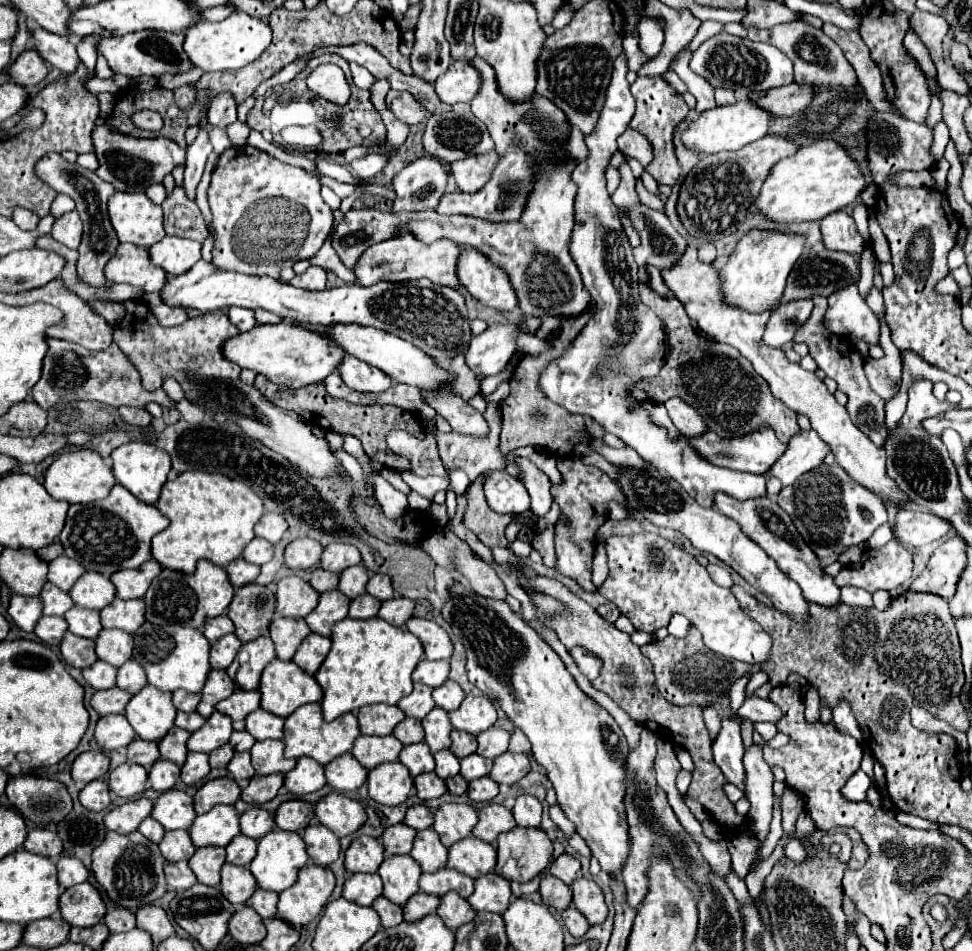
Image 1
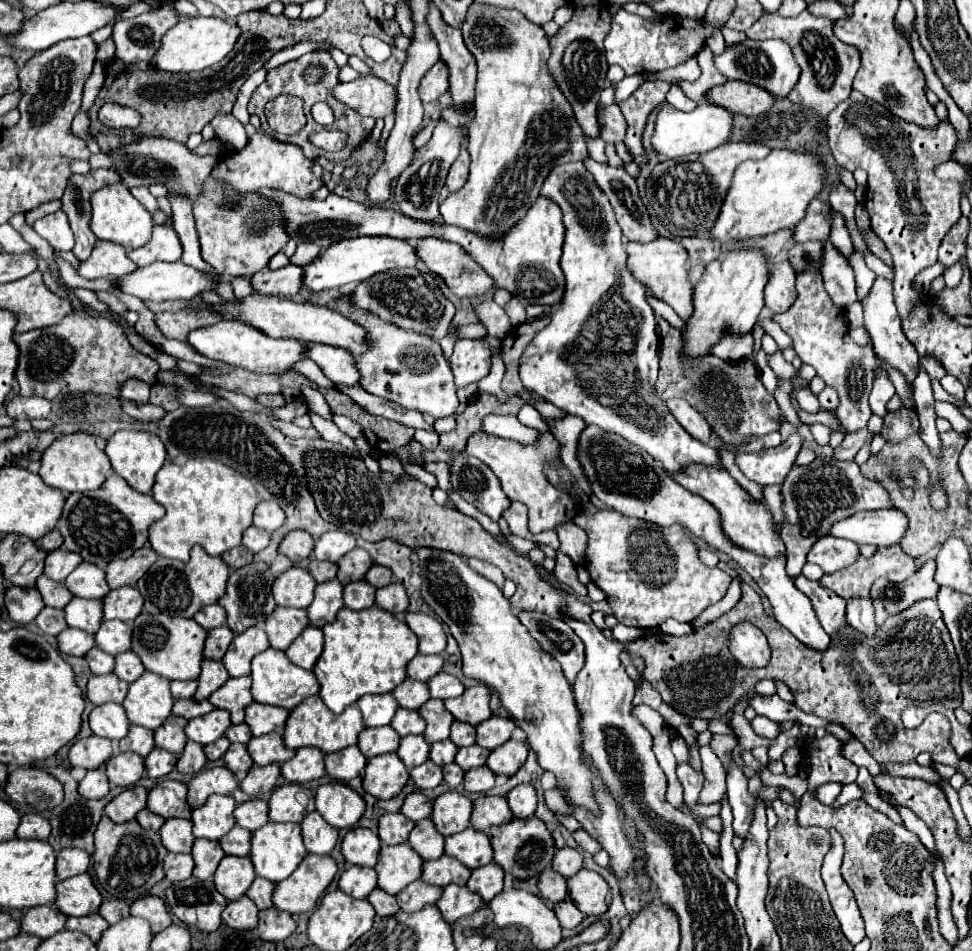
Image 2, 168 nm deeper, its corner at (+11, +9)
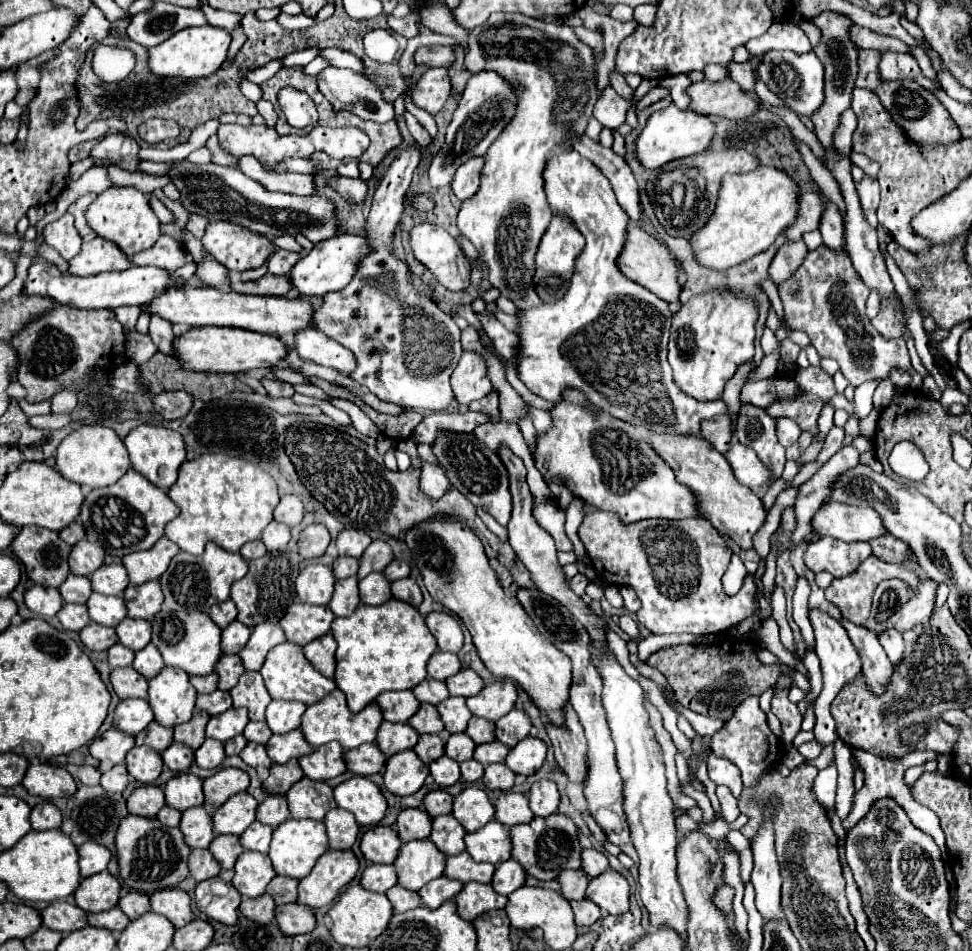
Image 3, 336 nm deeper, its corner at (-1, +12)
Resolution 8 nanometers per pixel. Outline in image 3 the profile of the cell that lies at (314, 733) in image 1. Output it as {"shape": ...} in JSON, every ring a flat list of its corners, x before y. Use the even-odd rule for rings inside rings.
{"shape":[[333,690,329,692,323,700,311,704,305,714,303,714,303,720,301,720,301,732,305,736,305,740,311,744,311,746,323,746,327,742,339,742,343,746,343,750,351,750,355,746,361,746,365,742,373,742,375,736,377,736,377,728,379,724,383,722,383,716,381,716,381,710,375,702,371,702,369,706,365,706,361,712,353,714,349,708,347,708,347,702,345,702,345,694,341,690]]}

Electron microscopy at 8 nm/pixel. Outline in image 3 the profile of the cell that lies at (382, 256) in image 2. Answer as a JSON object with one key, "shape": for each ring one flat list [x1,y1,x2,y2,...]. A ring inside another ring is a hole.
{"shape":[[339,234,335,238,323,240,315,244,313,250,293,266,291,280,295,282,295,290,301,296,323,296,331,290,343,290,357,274,361,260,367,258,369,254,371,254,371,246,365,236]]}

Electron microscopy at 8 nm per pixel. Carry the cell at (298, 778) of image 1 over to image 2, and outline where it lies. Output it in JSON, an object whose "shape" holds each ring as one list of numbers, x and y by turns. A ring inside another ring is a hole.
{"shape":[[301,747,297,755,281,765,281,775,289,783,305,783,325,775,323,753,317,747]]}

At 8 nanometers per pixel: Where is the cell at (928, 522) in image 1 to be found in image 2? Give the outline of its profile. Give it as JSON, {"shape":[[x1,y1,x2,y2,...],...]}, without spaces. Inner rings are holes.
{"shape":[[879,509,879,511,859,511,851,517,837,521,829,535,849,539,853,543,869,545,895,545,903,539,907,531,907,517,899,509]]}

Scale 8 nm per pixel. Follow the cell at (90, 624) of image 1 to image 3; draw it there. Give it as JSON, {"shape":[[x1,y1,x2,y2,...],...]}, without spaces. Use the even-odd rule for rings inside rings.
{"shape":[[91,594,91,598,87,600,87,608,89,608,89,618,93,622,107,620,107,622,101,622,101,624,109,626,109,628,117,626,117,622,111,622,111,620,119,620,121,622,127,616,127,606,125,606,121,596]]}

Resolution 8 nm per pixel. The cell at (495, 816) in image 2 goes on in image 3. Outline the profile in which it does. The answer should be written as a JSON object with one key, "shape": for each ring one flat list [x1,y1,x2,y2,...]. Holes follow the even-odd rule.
{"shape":[[503,792,493,806,495,806,495,820,501,822,507,828,511,828,515,824,531,822,531,818,533,818,533,814,527,806,527,796,525,794]]}

